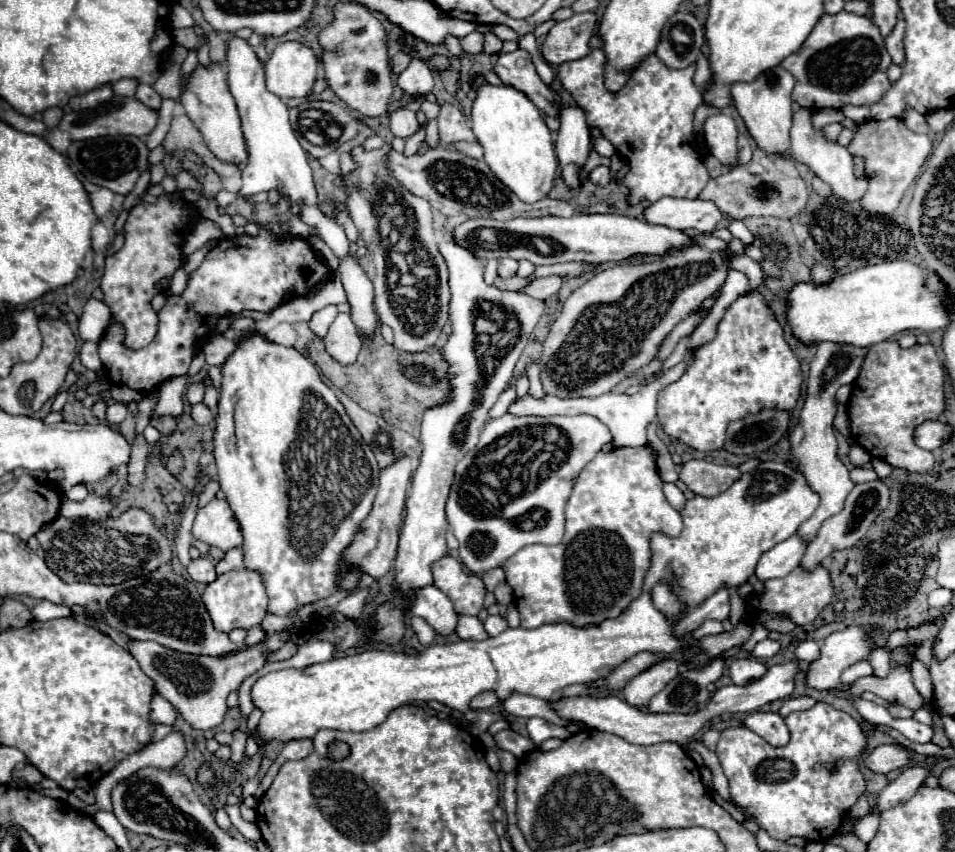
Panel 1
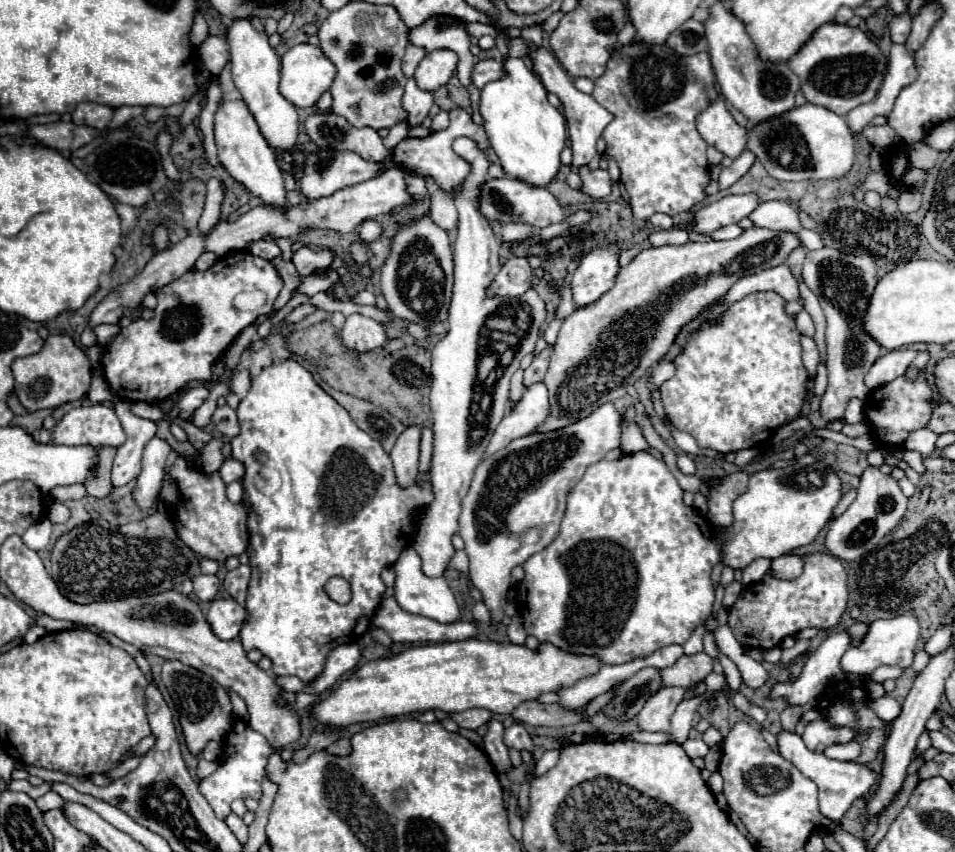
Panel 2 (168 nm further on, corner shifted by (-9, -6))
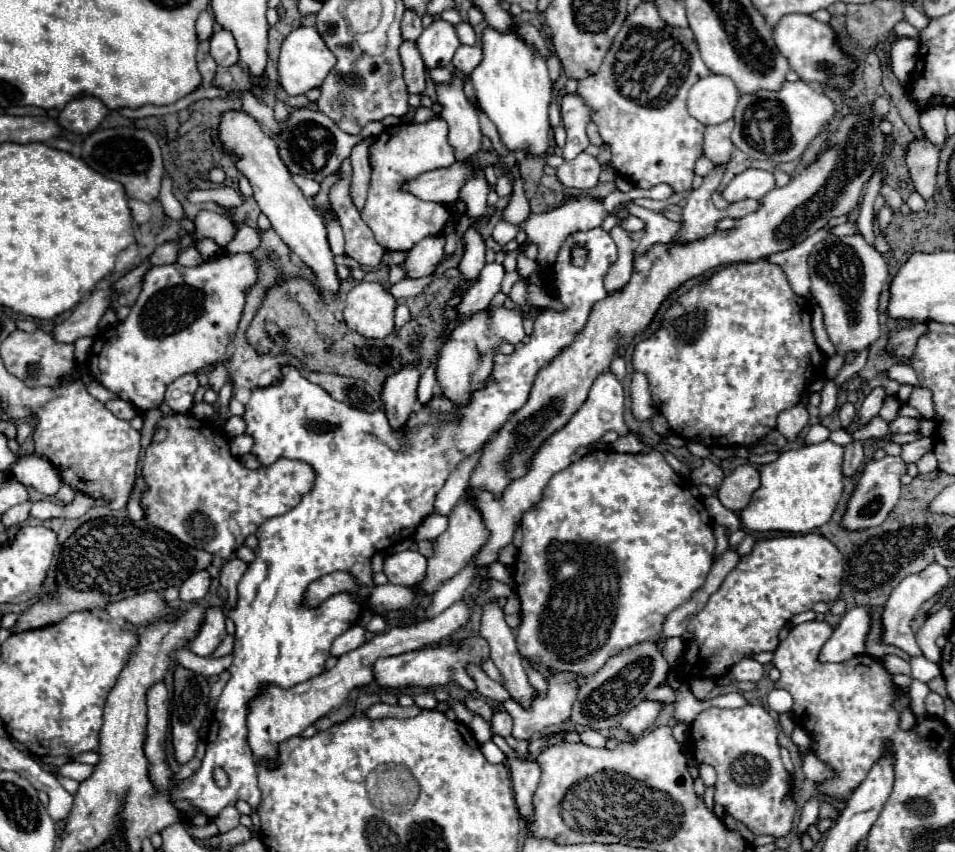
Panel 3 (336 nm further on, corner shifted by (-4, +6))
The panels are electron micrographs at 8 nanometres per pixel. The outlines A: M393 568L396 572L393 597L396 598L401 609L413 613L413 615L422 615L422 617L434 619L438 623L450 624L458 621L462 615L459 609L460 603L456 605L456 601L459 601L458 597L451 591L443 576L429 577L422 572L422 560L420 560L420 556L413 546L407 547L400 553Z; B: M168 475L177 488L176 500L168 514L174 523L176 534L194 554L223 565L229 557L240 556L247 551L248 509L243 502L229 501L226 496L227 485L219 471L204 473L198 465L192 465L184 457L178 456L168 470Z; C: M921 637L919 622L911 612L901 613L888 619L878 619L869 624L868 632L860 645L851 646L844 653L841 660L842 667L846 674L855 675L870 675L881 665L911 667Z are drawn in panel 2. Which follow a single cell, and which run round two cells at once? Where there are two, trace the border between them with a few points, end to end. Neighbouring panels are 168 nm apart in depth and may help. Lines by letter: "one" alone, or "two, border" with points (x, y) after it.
A: one
B: one
C: one

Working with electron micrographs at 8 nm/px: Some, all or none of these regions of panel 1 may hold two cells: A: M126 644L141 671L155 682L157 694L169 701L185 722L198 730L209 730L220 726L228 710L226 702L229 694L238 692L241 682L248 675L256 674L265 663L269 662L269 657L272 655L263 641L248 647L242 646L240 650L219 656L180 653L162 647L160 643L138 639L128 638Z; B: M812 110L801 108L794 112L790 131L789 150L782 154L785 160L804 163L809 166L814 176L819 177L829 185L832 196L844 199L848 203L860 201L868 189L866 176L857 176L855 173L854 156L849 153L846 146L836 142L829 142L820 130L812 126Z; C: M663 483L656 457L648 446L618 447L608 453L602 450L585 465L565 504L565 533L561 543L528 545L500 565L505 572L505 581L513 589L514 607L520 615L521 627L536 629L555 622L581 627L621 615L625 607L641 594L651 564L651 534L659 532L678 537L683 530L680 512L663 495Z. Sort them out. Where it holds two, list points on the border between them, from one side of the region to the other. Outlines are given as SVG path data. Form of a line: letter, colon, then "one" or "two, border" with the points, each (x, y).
A: one
B: one
C: one

